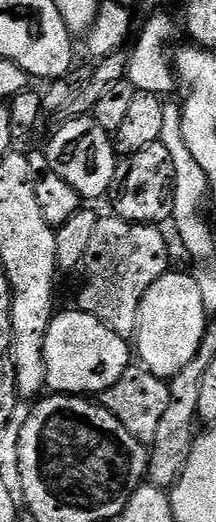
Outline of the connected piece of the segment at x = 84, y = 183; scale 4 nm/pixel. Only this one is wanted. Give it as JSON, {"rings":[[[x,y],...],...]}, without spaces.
{"rings":[[[74,116],[69,119],[50,138],[46,146],[45,165],[60,180],[68,180],[72,188],[84,200],[102,198],[111,193],[115,177],[118,173],[119,159],[116,157],[116,146],[112,136],[92,116]]]}

